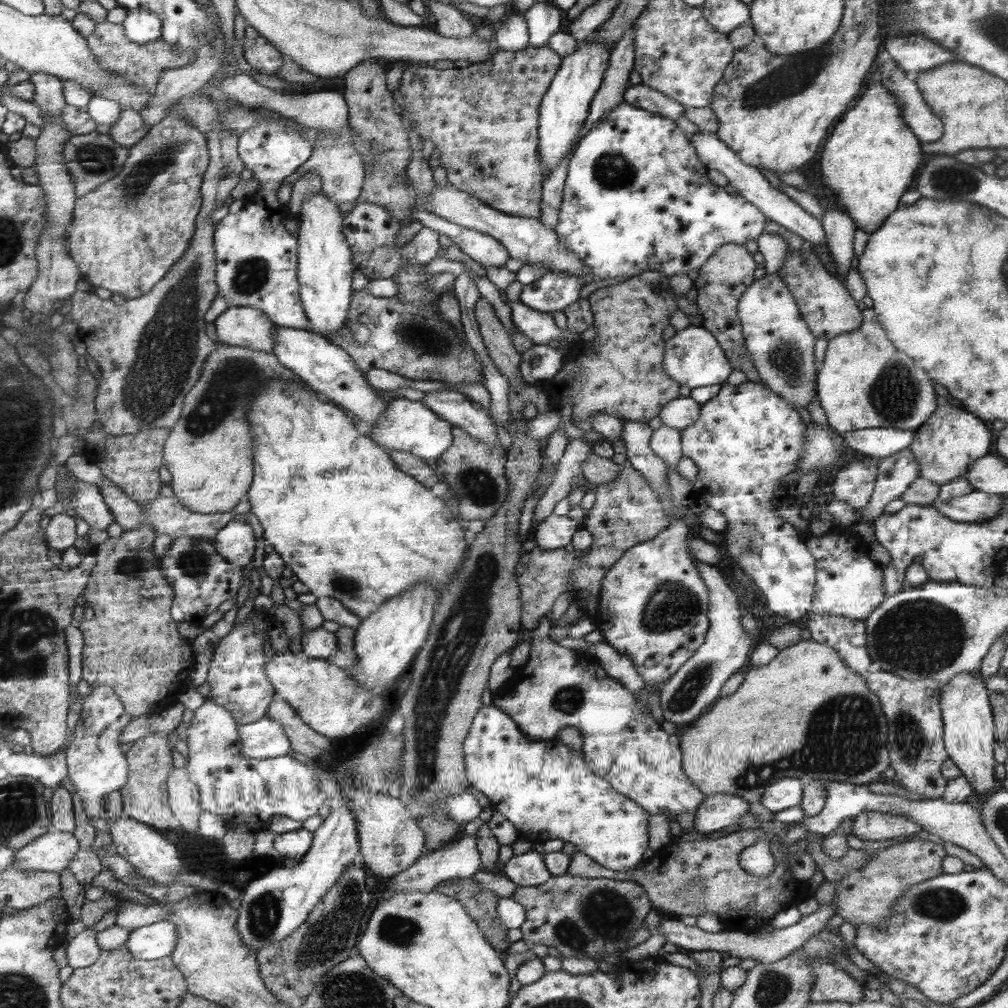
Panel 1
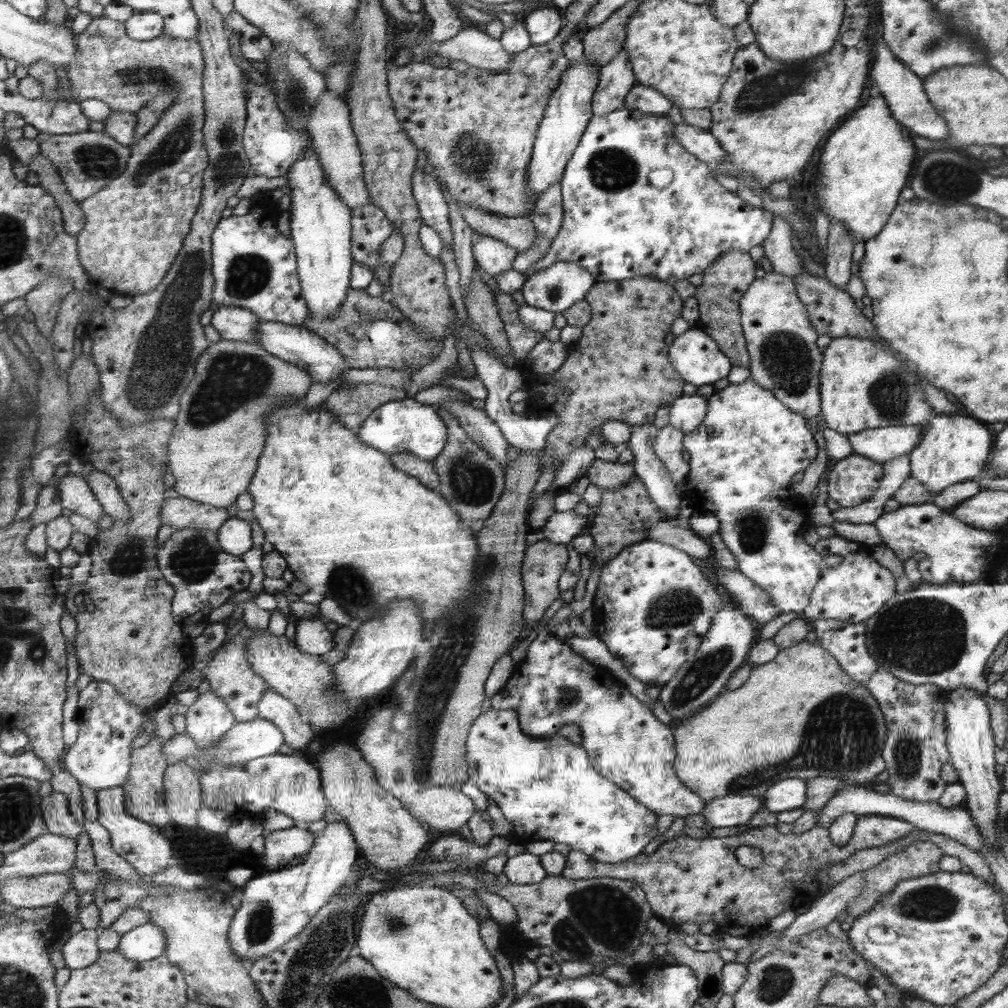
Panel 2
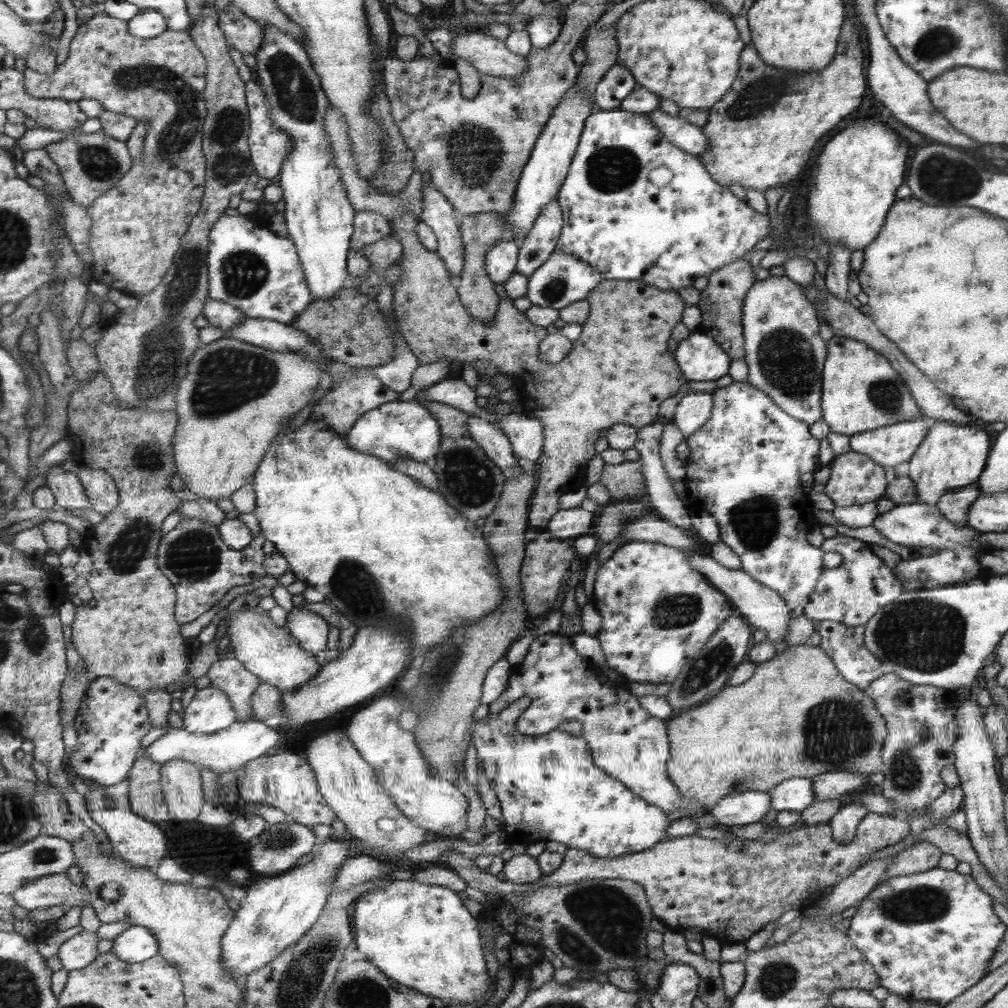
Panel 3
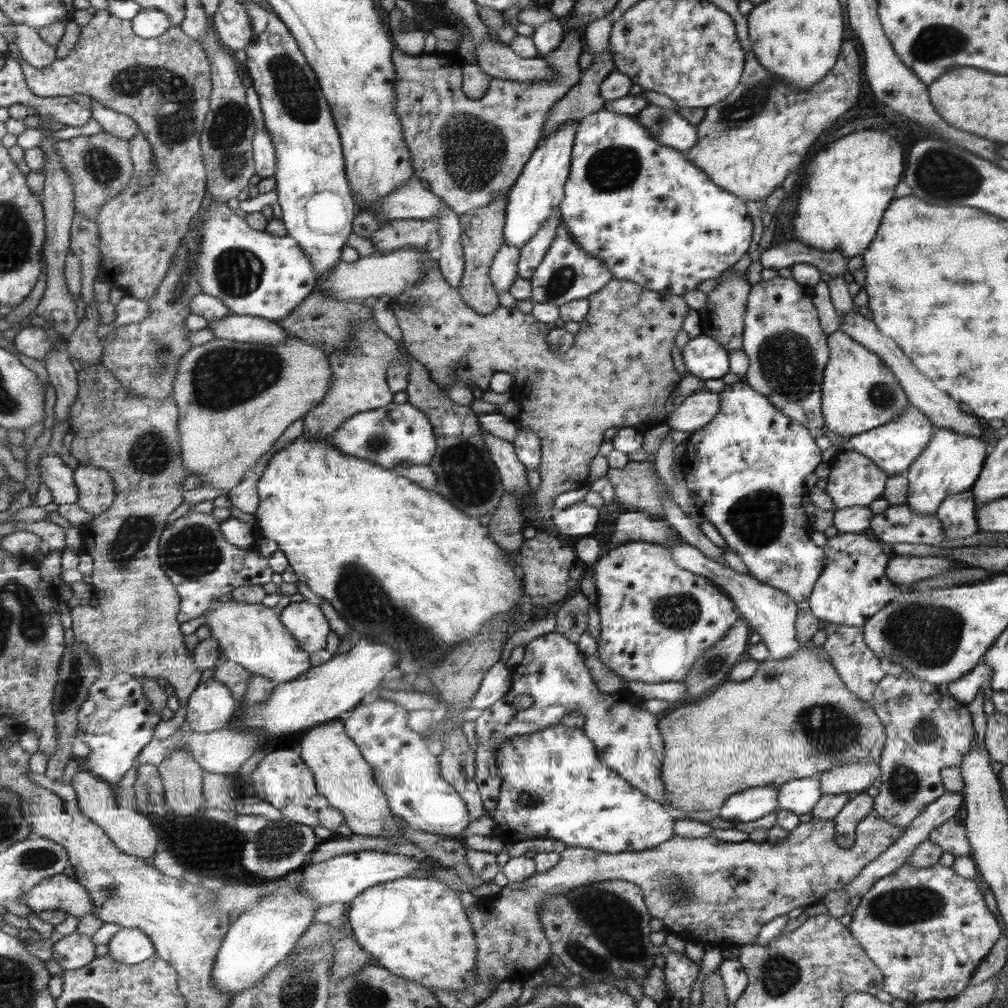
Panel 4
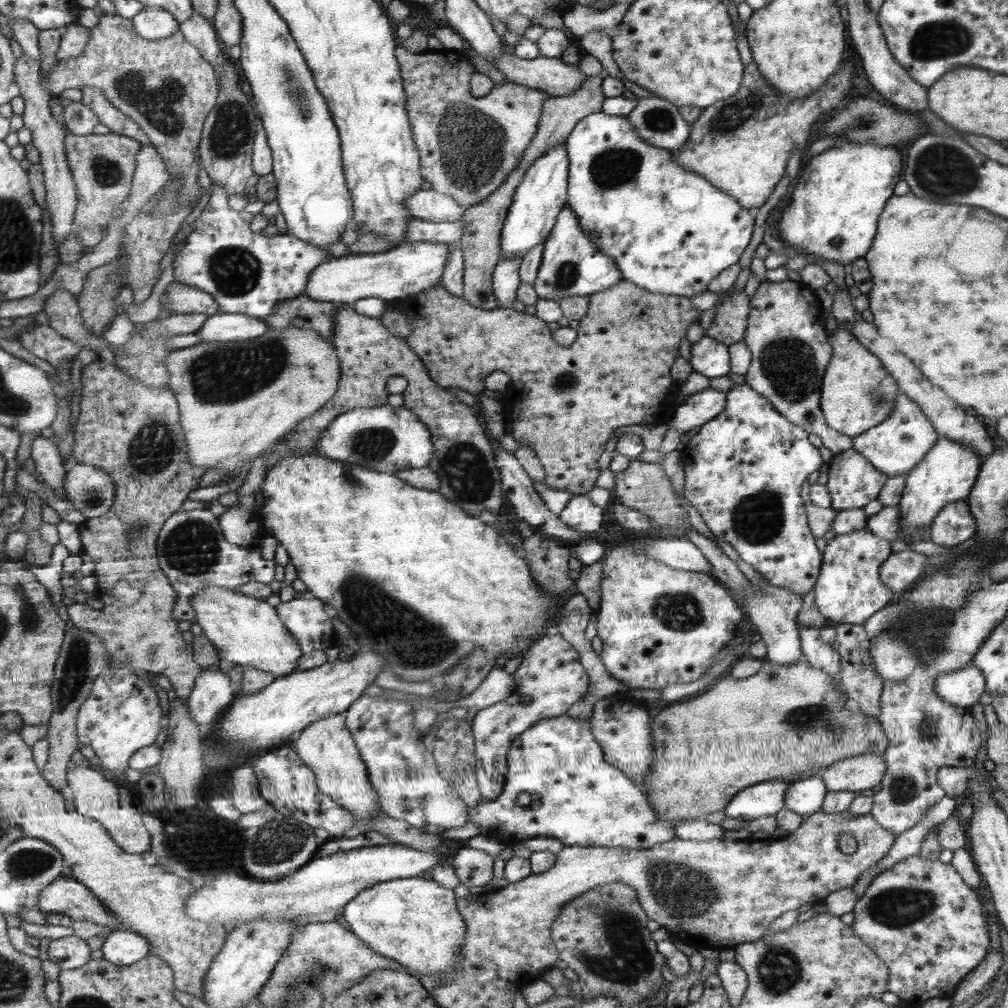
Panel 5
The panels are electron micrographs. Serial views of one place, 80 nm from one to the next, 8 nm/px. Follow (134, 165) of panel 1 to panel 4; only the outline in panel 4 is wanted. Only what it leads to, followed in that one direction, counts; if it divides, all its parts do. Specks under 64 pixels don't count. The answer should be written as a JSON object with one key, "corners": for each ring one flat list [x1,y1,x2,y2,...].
{"corners":[[108,10,97,11,91,21,82,27,81,41,75,51,65,59,57,59,49,68,31,67,22,57,18,57,21,70,25,74,29,91,37,97,51,98,88,94,99,100,103,106,136,120,146,140,152,144,159,175,151,187,141,187,139,181,131,181,117,198,110,200,101,209,99,224,102,243,101,268,106,272,105,282,118,288,125,295,138,300,149,301,168,274,169,262,181,246,181,238,187,235,193,216,201,210,203,196,208,190,208,173,202,152,204,124,211,108,214,89,213,68,208,54,199,41,185,34,180,25,173,25,169,32,155,39,137,36,132,20,113,16]]}

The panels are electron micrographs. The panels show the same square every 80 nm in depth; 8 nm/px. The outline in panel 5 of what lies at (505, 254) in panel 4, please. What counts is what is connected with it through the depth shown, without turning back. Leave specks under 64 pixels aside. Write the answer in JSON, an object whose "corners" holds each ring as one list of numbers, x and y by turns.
{"corners":[[502,256,497,261,496,267,492,274,492,292,495,294,497,307,512,307,511,302,516,299,517,287,520,285,518,268,520,267,520,259,518,256]]}

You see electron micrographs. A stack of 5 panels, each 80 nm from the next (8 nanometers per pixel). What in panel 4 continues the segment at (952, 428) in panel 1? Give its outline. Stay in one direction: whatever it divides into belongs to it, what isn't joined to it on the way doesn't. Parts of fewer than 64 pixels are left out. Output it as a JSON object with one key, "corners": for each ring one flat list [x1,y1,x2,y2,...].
{"corners":[[935,428,924,452,904,472,907,494,904,504,917,515,936,515,940,504,953,494,970,491,984,464,985,440,957,434,946,428]]}

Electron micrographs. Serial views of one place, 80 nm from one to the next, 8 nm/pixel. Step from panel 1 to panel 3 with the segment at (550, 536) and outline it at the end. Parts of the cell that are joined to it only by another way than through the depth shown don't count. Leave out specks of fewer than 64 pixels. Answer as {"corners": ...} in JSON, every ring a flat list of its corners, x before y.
{"corners":[[580,506,557,510,556,515,549,520,547,528,544,530,557,540,575,540,592,531,593,516,594,513,583,510]]}

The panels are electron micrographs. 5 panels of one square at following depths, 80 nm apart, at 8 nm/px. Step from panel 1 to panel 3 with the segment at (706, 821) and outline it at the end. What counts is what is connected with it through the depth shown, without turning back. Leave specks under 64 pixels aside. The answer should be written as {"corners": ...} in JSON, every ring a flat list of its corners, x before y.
{"corners":[[745,791,733,793,719,800,709,810,719,826,742,825,760,822,771,808,768,792]]}

